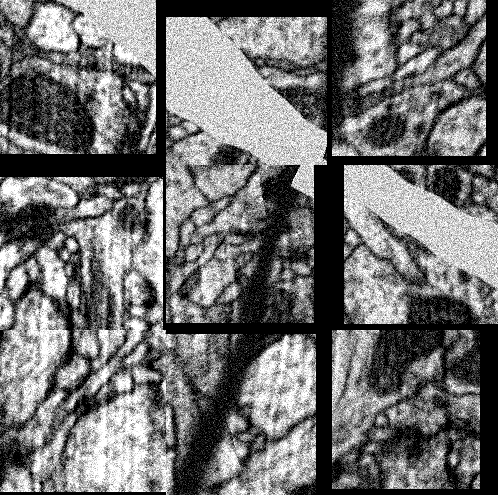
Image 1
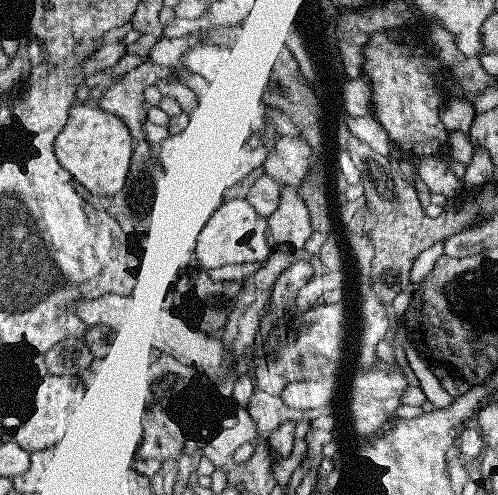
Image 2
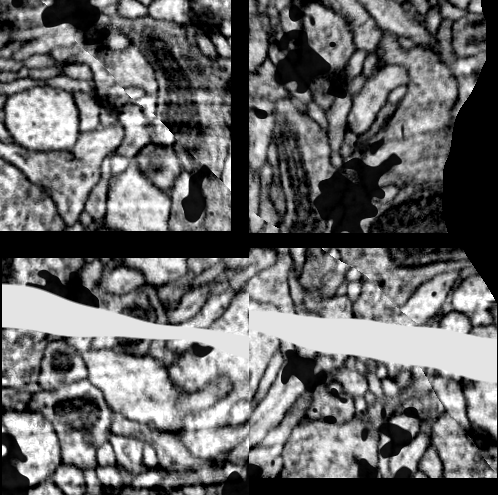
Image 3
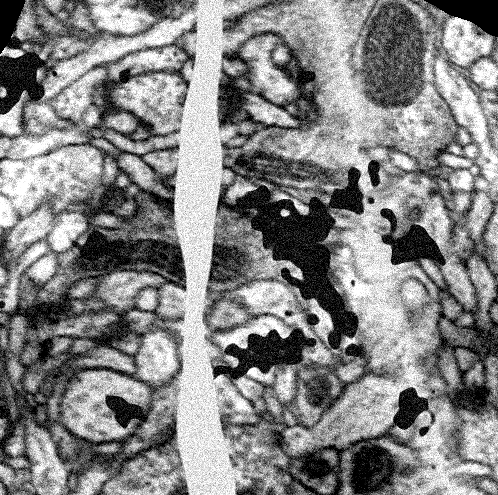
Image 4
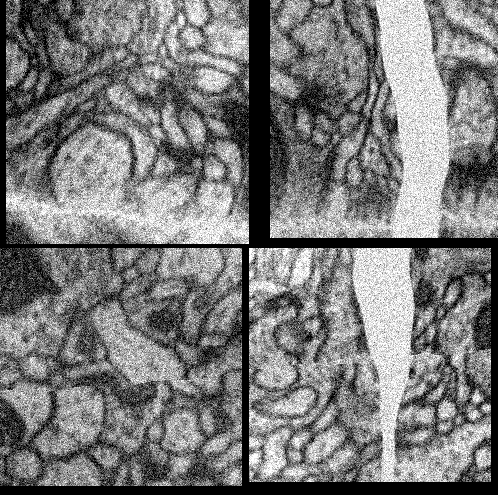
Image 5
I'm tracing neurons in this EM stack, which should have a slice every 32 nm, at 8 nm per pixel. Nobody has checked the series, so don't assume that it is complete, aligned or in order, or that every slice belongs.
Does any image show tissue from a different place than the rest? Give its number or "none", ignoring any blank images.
none

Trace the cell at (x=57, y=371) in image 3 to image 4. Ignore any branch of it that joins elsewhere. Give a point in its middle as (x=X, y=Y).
(x=319, y=471)

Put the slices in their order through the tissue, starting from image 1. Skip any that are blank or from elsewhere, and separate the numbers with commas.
1, 2, 5, 4, 3

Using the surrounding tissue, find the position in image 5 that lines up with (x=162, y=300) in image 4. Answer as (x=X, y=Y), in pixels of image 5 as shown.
(x=218, y=184)

